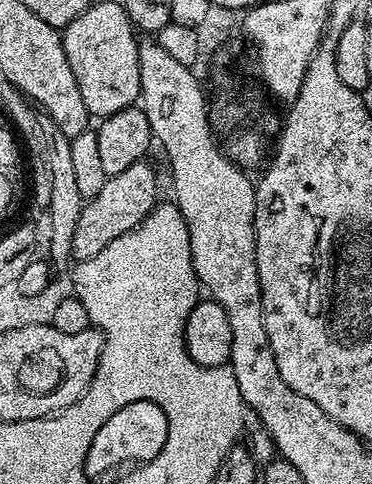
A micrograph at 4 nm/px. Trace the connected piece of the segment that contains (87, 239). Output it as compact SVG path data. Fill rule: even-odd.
M147 159L139 160L134 166L122 170L122 174L108 177L106 186L98 190L93 200L85 203L80 211L78 230L74 230L72 239L72 256L77 261L89 260L94 254L106 250L114 238L122 238L122 234L137 228L156 207L156 172L148 163Z

